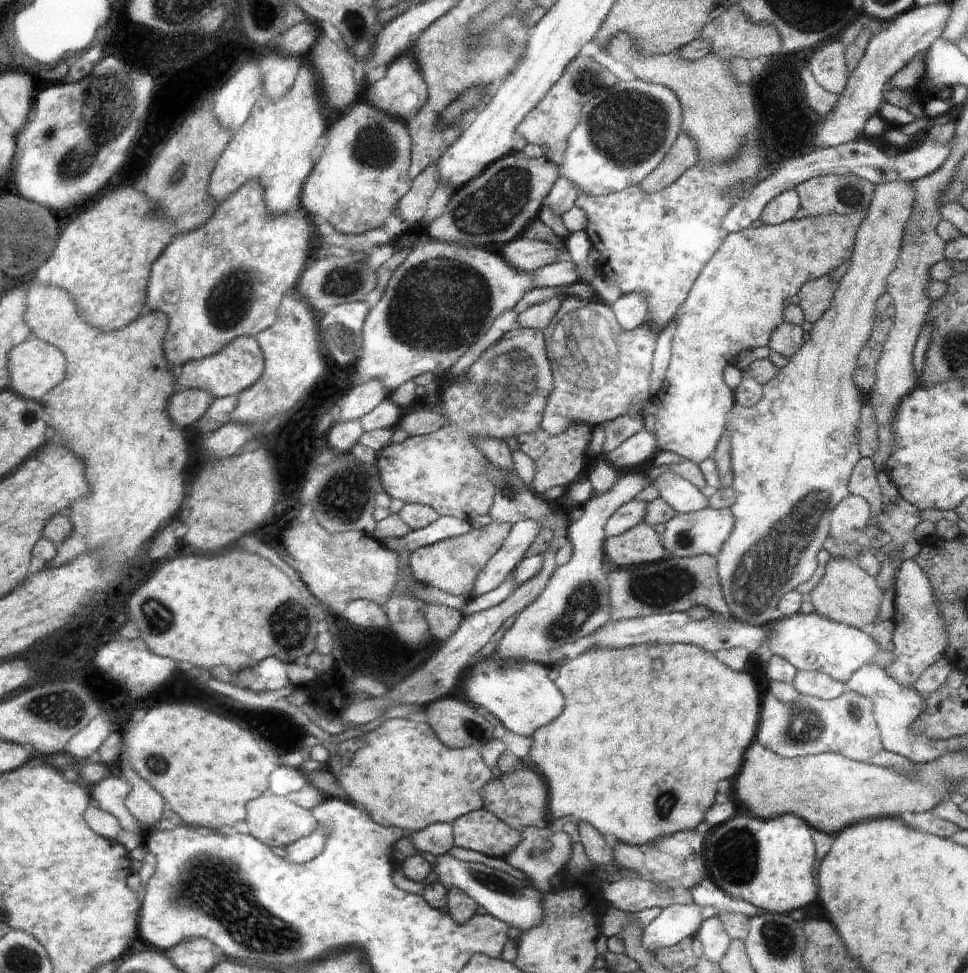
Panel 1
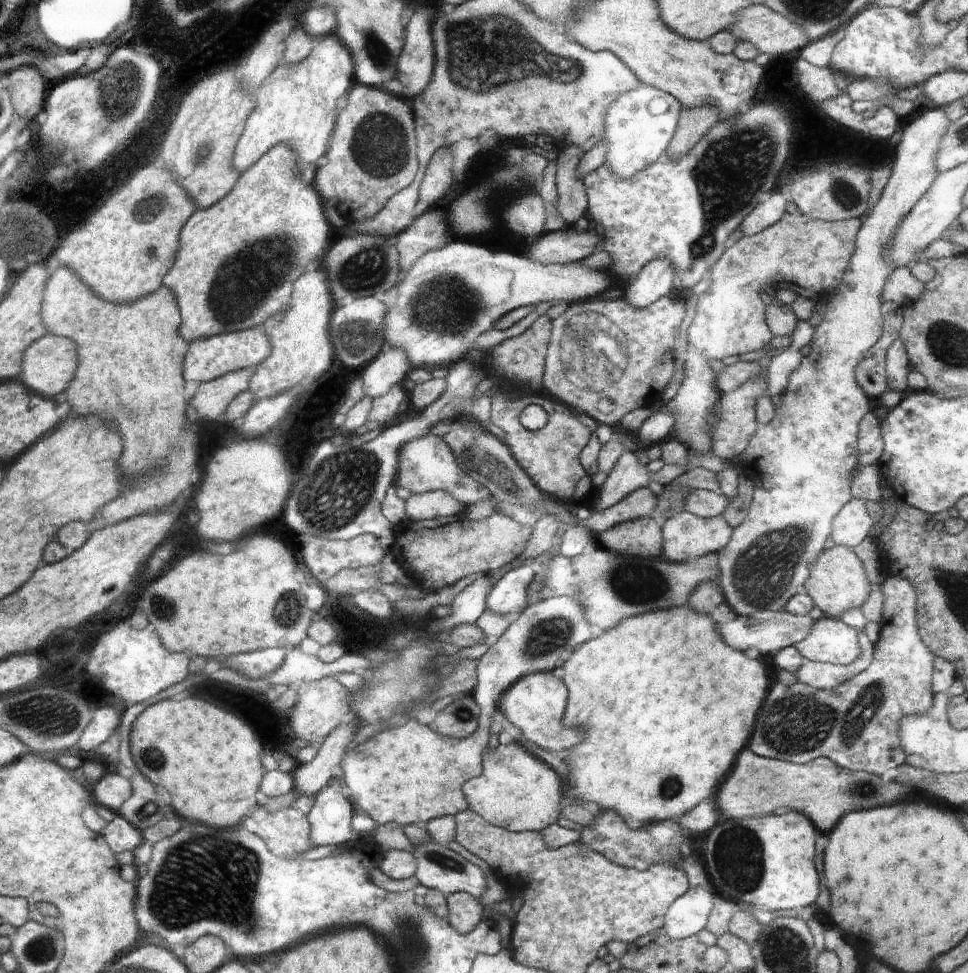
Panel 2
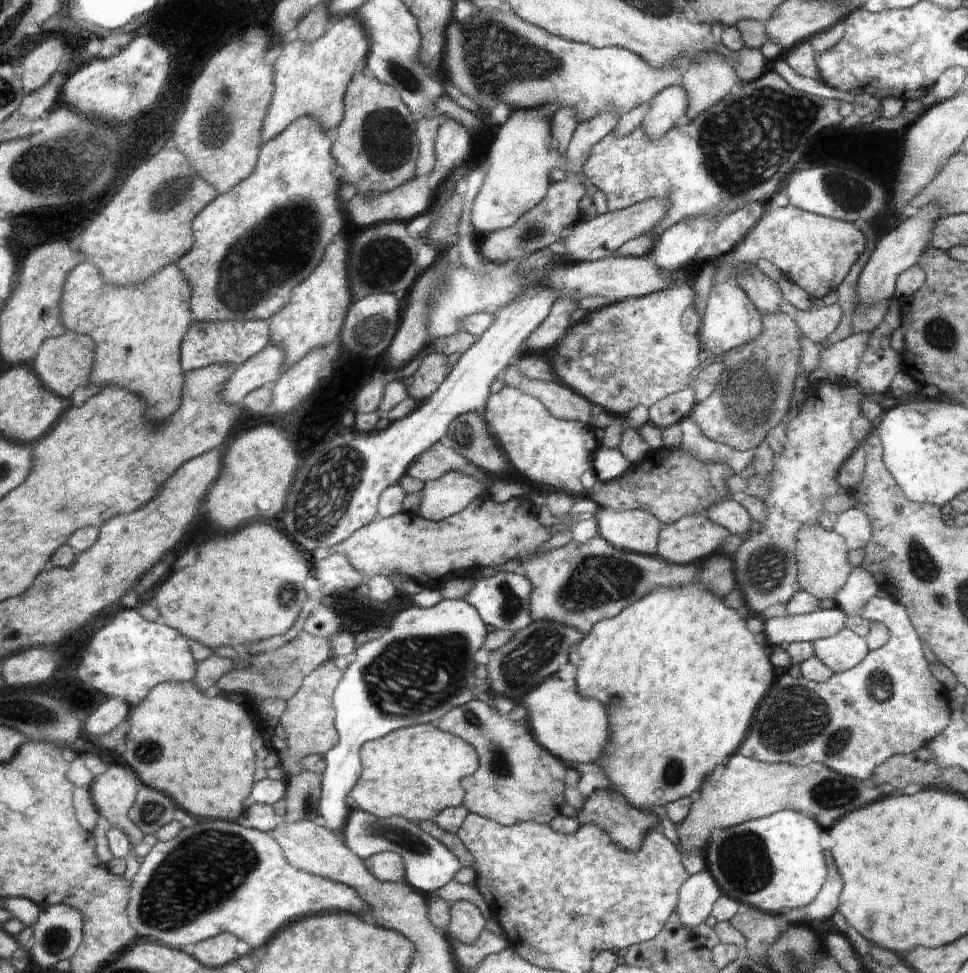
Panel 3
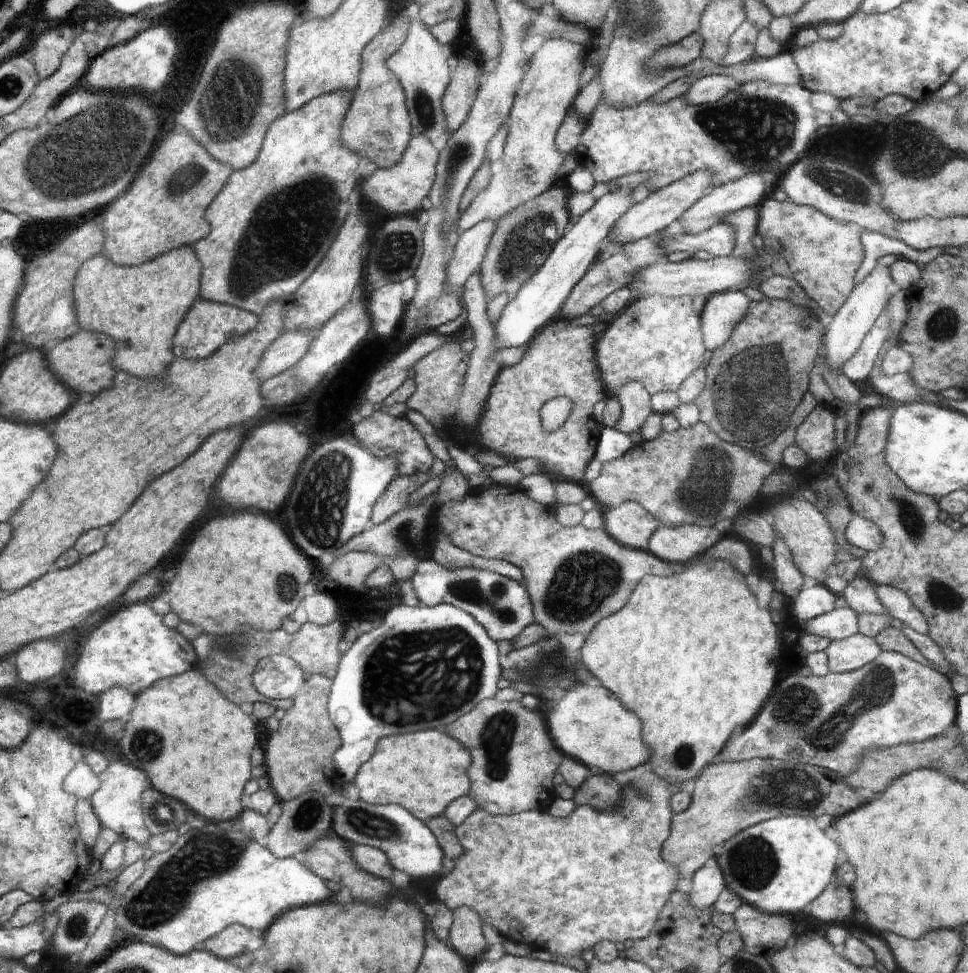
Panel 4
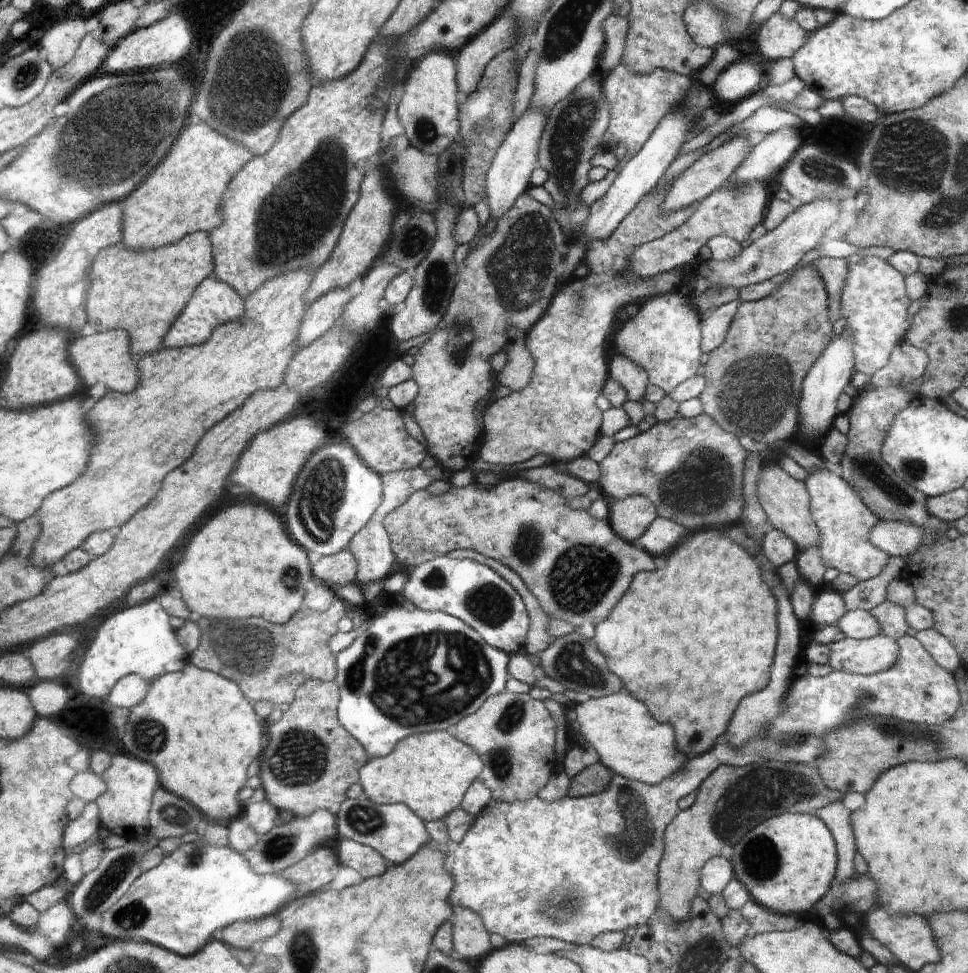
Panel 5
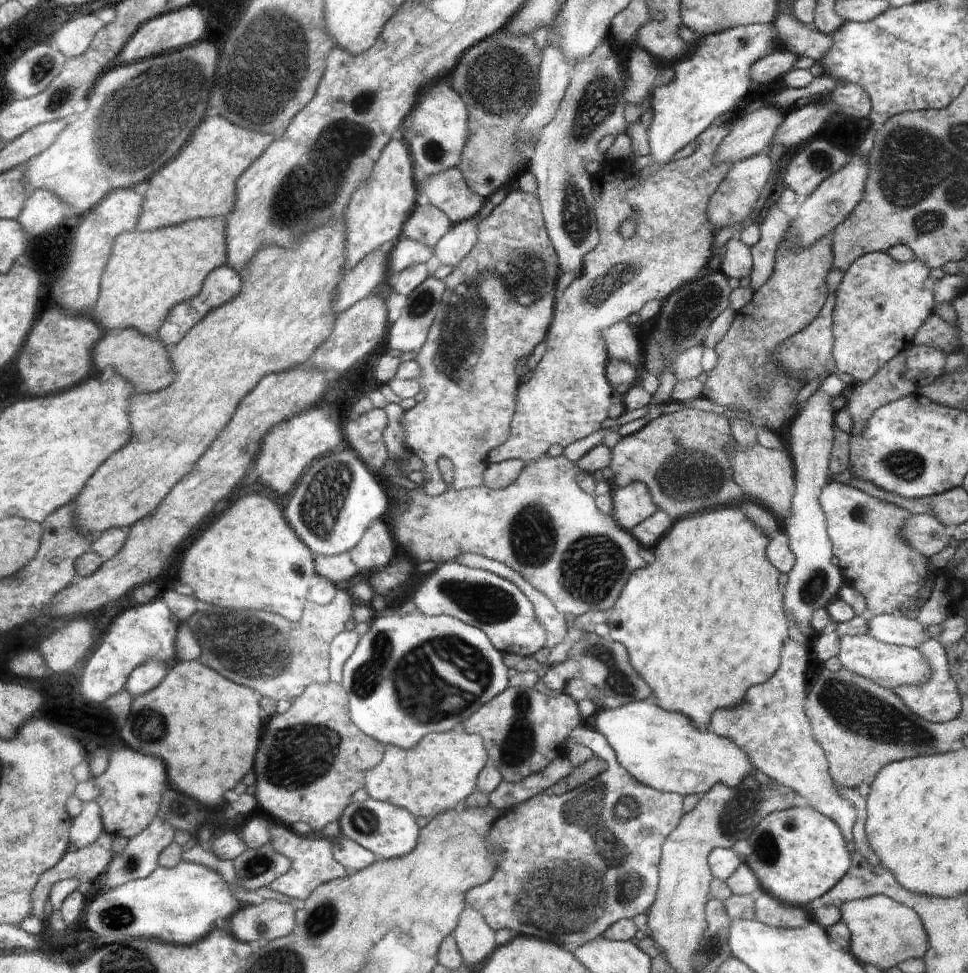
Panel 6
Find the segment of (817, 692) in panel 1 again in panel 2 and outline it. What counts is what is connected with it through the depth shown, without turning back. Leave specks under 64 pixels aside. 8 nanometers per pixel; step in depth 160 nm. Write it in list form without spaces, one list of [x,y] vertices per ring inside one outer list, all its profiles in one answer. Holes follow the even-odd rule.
[[[859,633],[859,642],[862,646],[862,654],[858,660],[851,662],[850,665],[844,666],[805,660],[795,673],[797,680],[820,690],[828,690],[836,688],[841,682],[866,670],[873,659],[875,645],[868,640],[866,633]]]

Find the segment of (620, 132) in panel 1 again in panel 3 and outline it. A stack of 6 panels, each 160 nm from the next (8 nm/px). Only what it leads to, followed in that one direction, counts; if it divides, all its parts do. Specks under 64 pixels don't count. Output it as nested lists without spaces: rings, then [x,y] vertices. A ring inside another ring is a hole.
[[[681,86],[668,87],[652,98],[642,127],[647,139],[662,138],[680,123],[688,110],[688,95]]]

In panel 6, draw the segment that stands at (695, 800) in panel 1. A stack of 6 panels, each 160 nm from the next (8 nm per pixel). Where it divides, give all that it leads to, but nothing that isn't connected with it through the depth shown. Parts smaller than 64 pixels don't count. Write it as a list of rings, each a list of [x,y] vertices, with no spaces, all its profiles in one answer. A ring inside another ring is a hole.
[[[739,504],[724,506],[720,510],[708,510],[704,514],[694,514],[692,518],[682,518],[676,522],[676,526],[672,526],[672,534],[668,532],[666,536],[662,538],[664,542],[660,542],[660,546],[656,546],[656,552],[654,552],[656,562],[652,562],[652,566],[644,566],[642,570],[636,570],[636,574],[632,574],[632,582],[628,582],[628,590],[624,590],[624,598],[620,598],[620,602],[616,602],[616,606],[612,606],[612,614],[606,623],[610,628],[612,639],[628,648],[632,666],[650,684],[658,704],[664,710],[688,714],[688,718],[692,718],[699,727],[702,724],[709,726],[710,716],[716,708],[726,708],[726,706],[734,706],[734,704],[742,702],[744,694],[750,686],[766,682],[778,670],[780,648],[784,646],[784,642],[788,638],[788,626],[786,626],[788,618],[784,614],[784,602],[782,602],[782,594],[780,594],[780,586],[778,586],[780,574],[778,574],[775,565],[771,561],[768,562],[768,558],[766,558],[767,534],[744,514]]]

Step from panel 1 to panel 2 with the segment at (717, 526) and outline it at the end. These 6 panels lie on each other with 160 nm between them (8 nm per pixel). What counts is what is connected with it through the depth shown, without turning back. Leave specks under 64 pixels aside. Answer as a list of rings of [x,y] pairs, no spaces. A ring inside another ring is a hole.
[[[682,511],[680,514],[664,520],[665,558],[672,562],[682,562],[717,553],[728,544],[733,532],[733,528],[728,525],[723,516],[706,518]]]

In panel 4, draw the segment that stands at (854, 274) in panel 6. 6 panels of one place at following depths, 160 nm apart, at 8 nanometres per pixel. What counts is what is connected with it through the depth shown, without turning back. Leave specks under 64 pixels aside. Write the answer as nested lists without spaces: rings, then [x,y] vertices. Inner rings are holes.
[[[884,307],[878,316],[878,323],[874,326],[870,333],[864,337],[858,352],[845,362],[841,367],[841,372],[846,379],[854,382],[862,382],[868,380],[872,369],[875,368],[876,358],[880,354],[884,340],[889,338],[891,325],[891,314],[889,308]]]

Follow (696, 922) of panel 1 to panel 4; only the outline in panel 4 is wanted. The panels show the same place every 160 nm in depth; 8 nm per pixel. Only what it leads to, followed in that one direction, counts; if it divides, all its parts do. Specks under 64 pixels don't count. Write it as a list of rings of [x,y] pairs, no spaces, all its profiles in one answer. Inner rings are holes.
[[[715,862],[699,869],[698,873],[685,884],[689,892],[689,901],[697,909],[712,908],[720,893],[727,888],[722,871]]]

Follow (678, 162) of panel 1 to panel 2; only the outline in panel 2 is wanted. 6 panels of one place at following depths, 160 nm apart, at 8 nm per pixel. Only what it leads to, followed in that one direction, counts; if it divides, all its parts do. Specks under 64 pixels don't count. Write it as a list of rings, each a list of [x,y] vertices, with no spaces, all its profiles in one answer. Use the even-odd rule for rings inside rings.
[[[700,105],[699,108],[683,107],[679,117],[678,130],[671,138],[667,155],[672,160],[679,159],[721,118],[721,112],[714,105]]]

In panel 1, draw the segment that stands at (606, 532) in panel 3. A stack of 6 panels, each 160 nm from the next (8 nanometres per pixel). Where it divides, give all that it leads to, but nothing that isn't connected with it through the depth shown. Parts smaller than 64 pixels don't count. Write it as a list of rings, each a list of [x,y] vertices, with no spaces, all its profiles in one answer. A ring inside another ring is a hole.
[[[642,522],[619,535],[607,537],[604,548],[607,566],[633,567],[660,562],[666,550],[650,523]]]

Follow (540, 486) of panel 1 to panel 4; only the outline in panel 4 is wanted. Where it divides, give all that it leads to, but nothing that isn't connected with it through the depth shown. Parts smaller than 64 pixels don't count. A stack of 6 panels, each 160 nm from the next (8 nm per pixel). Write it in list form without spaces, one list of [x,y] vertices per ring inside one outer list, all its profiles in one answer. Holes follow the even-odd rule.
[[[554,319],[546,325],[531,340],[528,352],[511,367],[504,367],[496,377],[491,386],[489,395],[482,405],[482,414],[479,416],[477,431],[480,434],[482,444],[488,450],[494,450],[500,456],[519,458],[540,458],[546,462],[549,470],[554,471],[557,476],[582,480],[584,470],[588,462],[594,458],[596,444],[598,444],[598,432],[594,430],[596,420],[592,416],[592,406],[602,400],[602,379],[600,369],[597,365],[595,353],[596,334],[592,331],[592,325],[574,326],[564,319]],[[556,397],[568,397],[571,400],[572,408],[566,422],[553,433],[549,433],[543,426],[540,410]]]

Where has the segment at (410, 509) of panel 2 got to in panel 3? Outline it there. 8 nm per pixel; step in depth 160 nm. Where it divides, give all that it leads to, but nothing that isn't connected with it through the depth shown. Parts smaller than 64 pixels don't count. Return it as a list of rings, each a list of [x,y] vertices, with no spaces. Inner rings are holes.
[[[451,470],[440,478],[426,481],[418,514],[429,521],[444,520],[484,495],[492,481],[477,481],[477,478],[459,470]]]

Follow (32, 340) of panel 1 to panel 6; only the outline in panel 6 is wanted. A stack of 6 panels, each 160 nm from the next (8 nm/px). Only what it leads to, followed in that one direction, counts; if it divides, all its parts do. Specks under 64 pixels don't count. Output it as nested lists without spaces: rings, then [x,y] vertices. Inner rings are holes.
[[[130,329],[116,334],[106,334],[96,347],[96,362],[99,370],[112,366],[116,374],[126,377],[140,392],[158,392],[177,381],[175,362],[171,350],[162,340],[152,340],[149,335]]]

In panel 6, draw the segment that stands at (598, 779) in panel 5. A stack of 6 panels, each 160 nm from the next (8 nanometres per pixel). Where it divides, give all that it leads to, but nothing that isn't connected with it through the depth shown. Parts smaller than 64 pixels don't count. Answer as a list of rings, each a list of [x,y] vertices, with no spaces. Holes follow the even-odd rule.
[[[592,757],[580,766],[573,767],[572,772],[556,784],[543,790],[544,795],[561,795],[574,790],[585,782],[592,781],[606,770],[607,762],[600,757]]]

